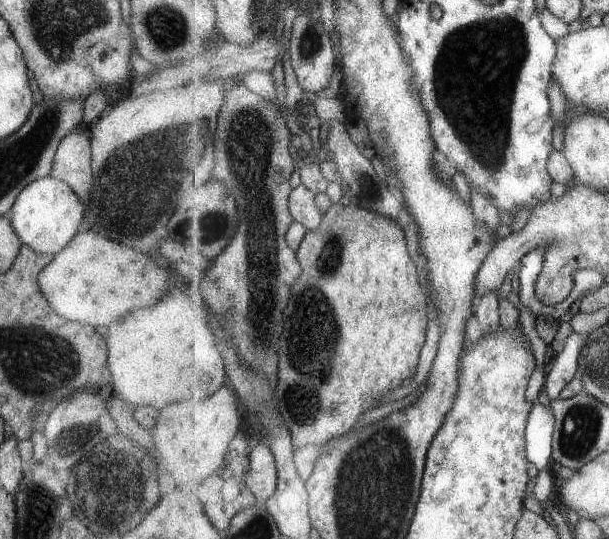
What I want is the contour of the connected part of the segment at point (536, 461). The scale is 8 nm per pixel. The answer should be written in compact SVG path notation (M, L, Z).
M537 403L528 425L528 458L540 470L554 462L555 414L543 404Z

